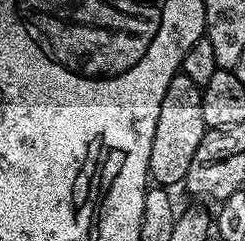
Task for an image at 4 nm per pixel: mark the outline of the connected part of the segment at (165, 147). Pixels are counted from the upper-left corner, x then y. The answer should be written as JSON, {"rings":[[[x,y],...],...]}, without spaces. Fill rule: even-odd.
{"rings":[[[180,71],[171,83],[167,83],[167,91],[163,91],[159,123],[155,123],[155,139],[151,139],[149,160],[149,176],[158,186],[180,186],[187,175],[187,167],[191,167],[191,159],[195,159],[195,151],[199,151],[199,143],[206,131],[201,91],[202,86],[191,83],[191,79]]]}

